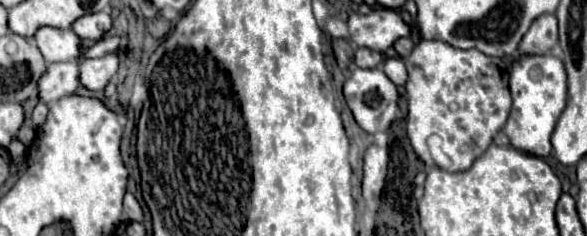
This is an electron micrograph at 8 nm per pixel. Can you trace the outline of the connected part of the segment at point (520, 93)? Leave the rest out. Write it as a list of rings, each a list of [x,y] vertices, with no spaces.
[[[519,56],[513,64],[509,88],[513,108],[505,124],[509,142],[527,154],[545,158],[551,154],[551,134],[567,103],[567,74],[563,62],[553,56]]]

